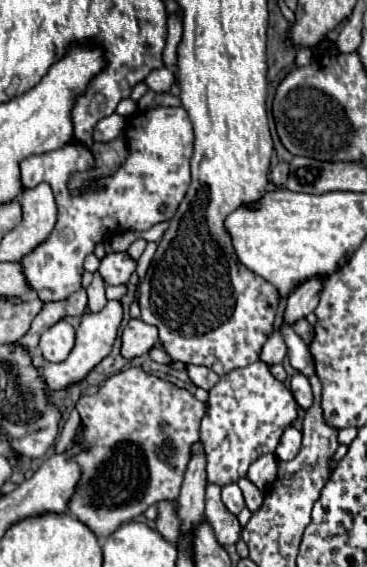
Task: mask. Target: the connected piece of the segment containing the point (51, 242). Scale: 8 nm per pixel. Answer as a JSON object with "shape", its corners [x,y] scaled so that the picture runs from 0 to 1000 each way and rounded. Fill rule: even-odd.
{"shape":[[[425,189],[360,203],[343,242],[354,256],[349,280],[311,309],[289,312],[289,333],[234,326],[223,344],[196,344],[185,337],[185,319],[196,309],[256,295],[251,270],[223,252],[185,252],[169,263],[87,273],[54,284],[60,326],[93,332],[109,323],[131,323],[158,362],[158,393],[131,425],[104,432],[54,460],[76,499],[98,510],[114,531],[158,531],[218,510],[229,481],[223,460],[256,443],[262,425],[294,422],[322,407],[398,407],[425,393],[463,390],[496,354],[496,344],[507,344],[518,326],[512,287],[523,277],[529,235],[501,189]],[[441,358],[458,358],[458,376],[431,372]]]}

